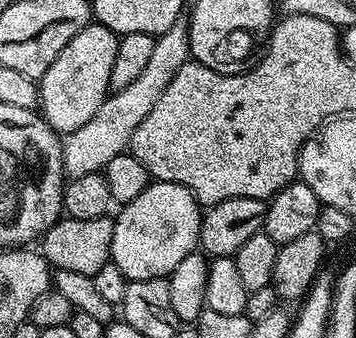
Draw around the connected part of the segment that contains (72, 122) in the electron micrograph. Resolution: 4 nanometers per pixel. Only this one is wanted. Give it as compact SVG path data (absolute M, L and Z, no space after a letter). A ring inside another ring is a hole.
M92 22L73 38L53 58L53 66L45 70L43 79L38 81L39 99L41 101L41 115L53 131L66 134L85 126L93 114L97 114L97 106L107 99L112 91L111 75L113 61L117 58L117 46L120 37L104 24Z

